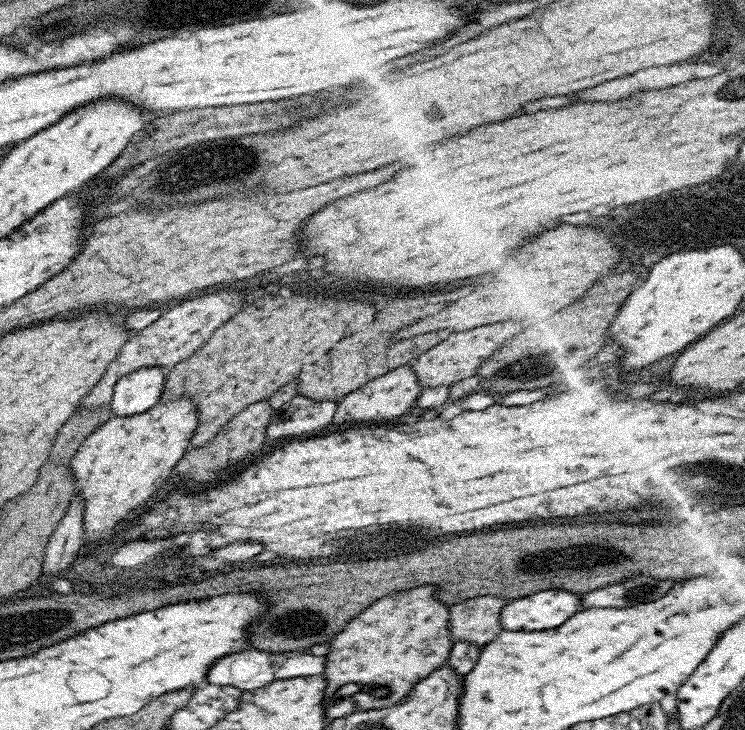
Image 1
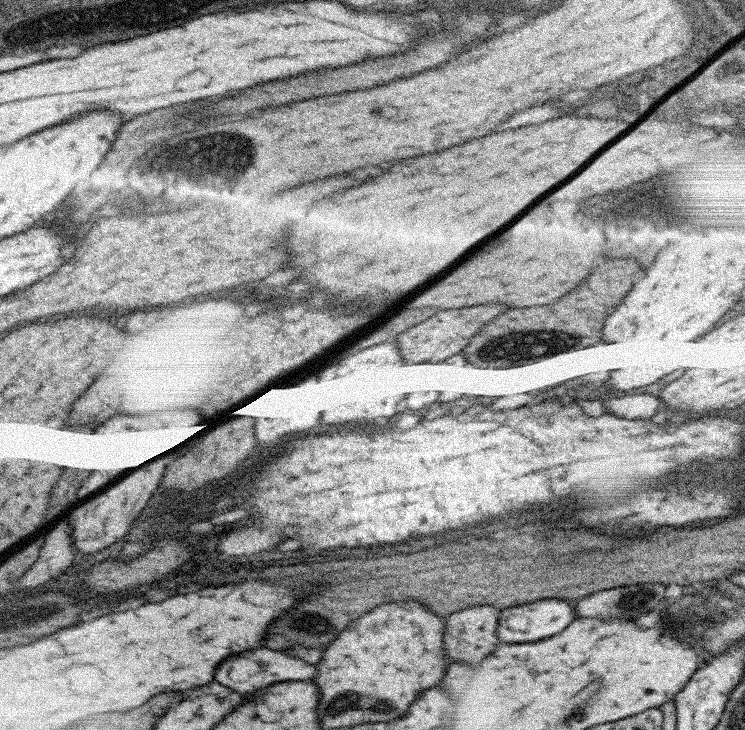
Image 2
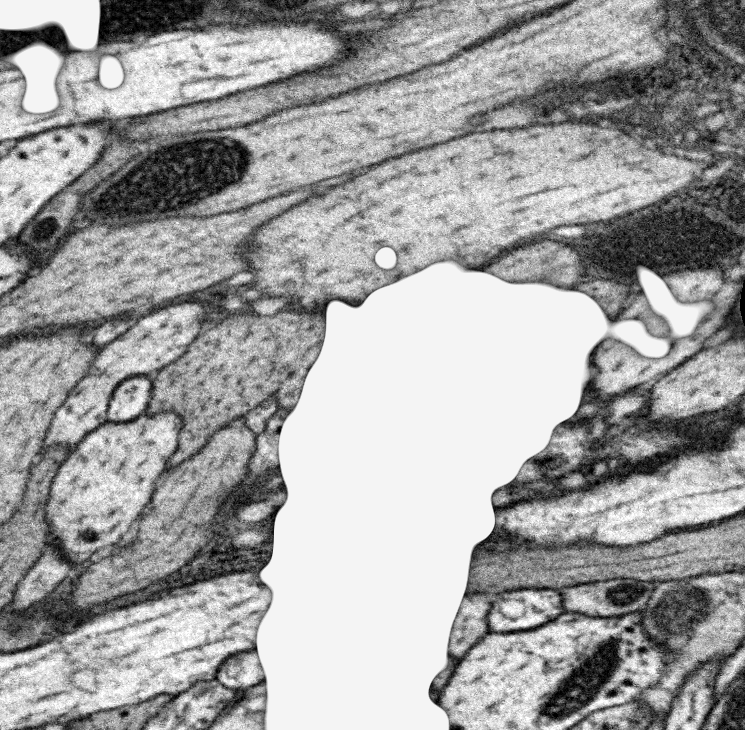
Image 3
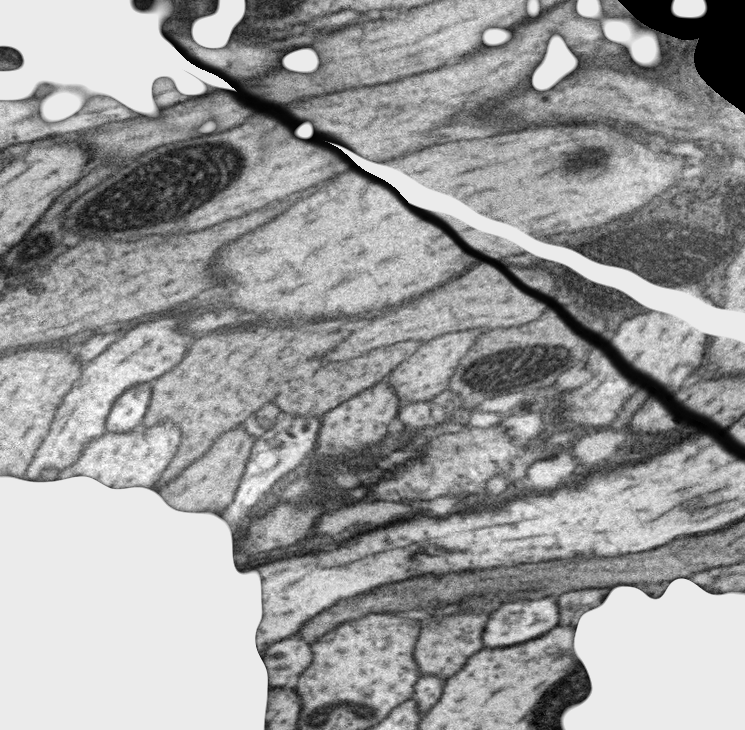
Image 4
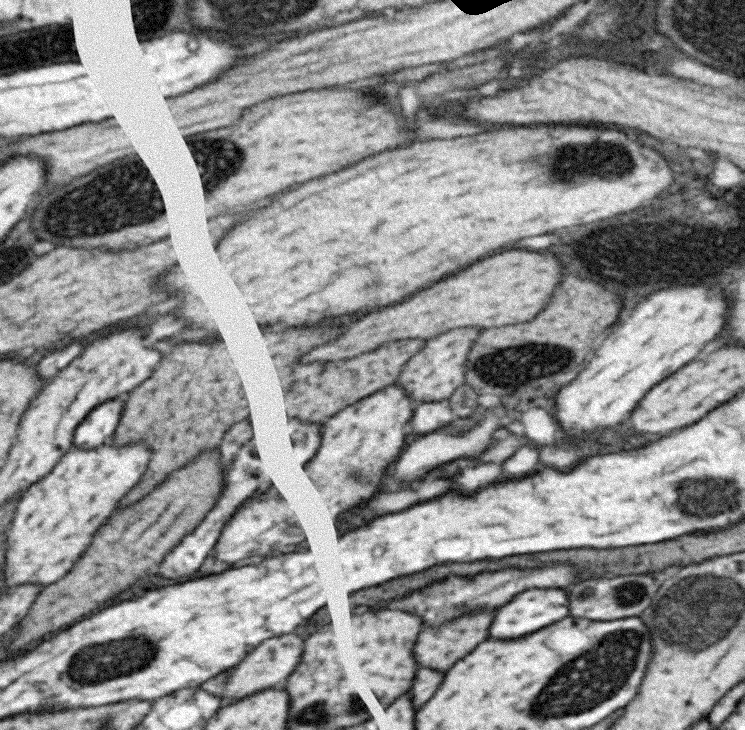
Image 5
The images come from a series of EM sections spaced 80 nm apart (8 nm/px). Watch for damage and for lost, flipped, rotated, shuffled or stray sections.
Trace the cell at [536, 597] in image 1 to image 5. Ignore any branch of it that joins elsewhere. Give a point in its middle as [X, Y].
[532, 610]

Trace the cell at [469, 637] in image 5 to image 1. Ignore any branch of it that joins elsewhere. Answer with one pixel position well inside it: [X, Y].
[478, 620]

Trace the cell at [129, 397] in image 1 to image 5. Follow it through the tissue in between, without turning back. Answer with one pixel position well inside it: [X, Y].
[100, 423]

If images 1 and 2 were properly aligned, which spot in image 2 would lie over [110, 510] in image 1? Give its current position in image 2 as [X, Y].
[106, 508]

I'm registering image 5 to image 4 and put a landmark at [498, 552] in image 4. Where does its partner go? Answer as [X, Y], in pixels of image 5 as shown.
[517, 536]

